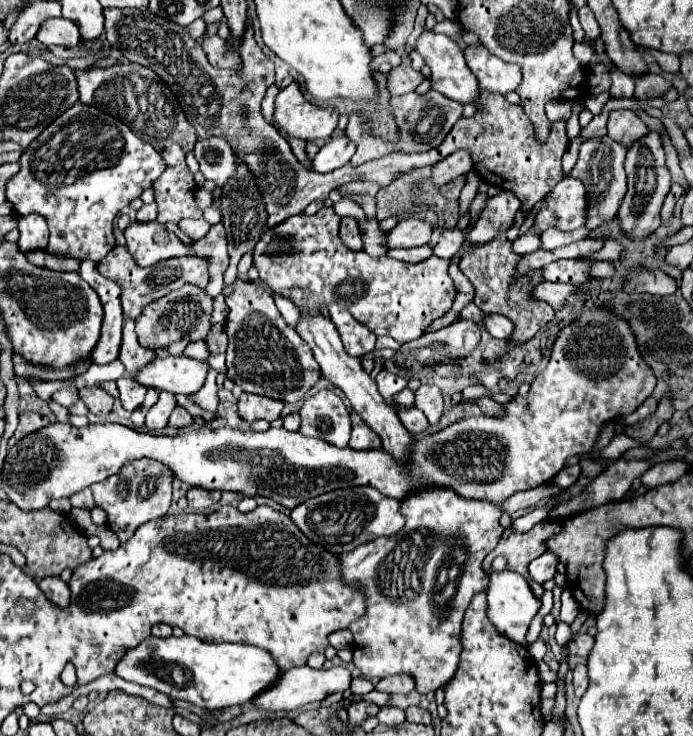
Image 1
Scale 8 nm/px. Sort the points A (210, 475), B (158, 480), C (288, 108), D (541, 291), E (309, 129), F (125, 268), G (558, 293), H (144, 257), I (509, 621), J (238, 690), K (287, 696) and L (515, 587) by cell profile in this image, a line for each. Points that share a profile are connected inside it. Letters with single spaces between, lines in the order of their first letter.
A
B
C E
D G
F
H
I L
J
K

